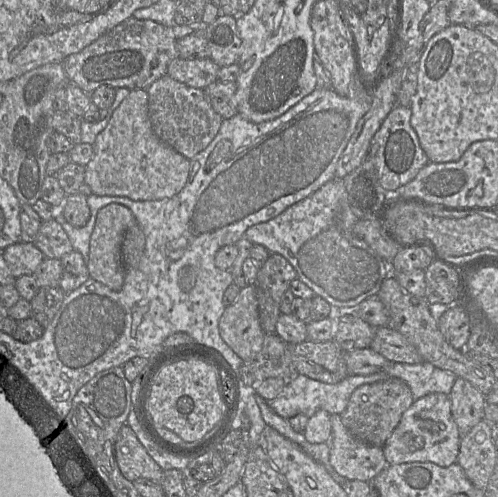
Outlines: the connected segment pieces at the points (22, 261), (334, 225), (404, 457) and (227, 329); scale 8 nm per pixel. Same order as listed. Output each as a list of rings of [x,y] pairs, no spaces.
[[[17,242],[3,249],[3,257],[14,278],[33,275],[45,259],[33,242]]]
[[[335,177],[276,217],[251,226],[243,238],[264,246],[270,253],[282,255],[295,269],[298,278],[311,288],[315,295],[325,299],[336,312],[350,311],[365,299],[377,295],[383,280],[390,275],[389,264],[354,234],[354,226],[358,220],[351,210],[344,180]]]
[[[431,393],[418,400],[404,411],[399,424],[383,446],[384,456],[390,465],[407,462],[433,462],[448,467],[457,462],[460,451],[460,431],[452,417],[448,395]]]
[[[253,285],[240,289],[237,299],[227,306],[219,320],[222,339],[243,360],[253,361],[262,349],[265,332],[259,318]]]

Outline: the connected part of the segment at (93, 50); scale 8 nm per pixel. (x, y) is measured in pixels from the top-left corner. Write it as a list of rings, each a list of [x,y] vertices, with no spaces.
[[[130,17],[61,63],[70,83],[88,94],[102,85],[115,89],[147,89],[167,75],[169,64],[179,57],[177,39],[170,28],[153,20]]]

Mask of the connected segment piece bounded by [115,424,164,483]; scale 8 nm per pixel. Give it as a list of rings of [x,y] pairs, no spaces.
[[[128,424],[123,425],[118,433],[115,459],[123,476],[130,481],[162,481],[164,470],[149,455]]]

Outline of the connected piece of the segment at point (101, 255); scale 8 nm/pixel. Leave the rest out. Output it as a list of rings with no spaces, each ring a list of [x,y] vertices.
[[[118,203],[102,207],[96,216],[95,226],[90,237],[87,269],[90,278],[106,285],[113,291],[121,290],[124,283],[125,269],[122,265],[121,245],[126,230],[135,222],[137,221],[131,210]]]

